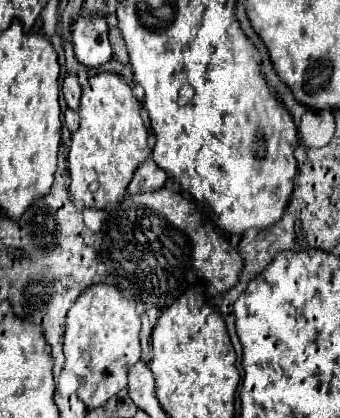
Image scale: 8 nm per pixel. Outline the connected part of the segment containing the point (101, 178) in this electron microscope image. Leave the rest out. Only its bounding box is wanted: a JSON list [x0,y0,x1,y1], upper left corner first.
[67,72,151,208]

